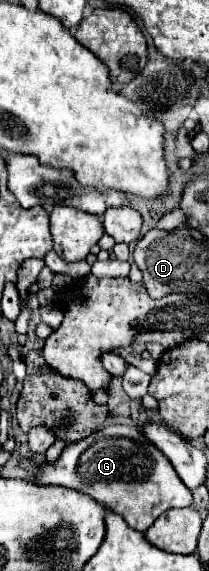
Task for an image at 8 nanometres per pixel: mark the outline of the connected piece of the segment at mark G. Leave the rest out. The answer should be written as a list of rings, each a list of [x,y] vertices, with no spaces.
[[[109,425],[89,437],[67,443],[57,461],[21,459],[19,467],[33,475],[39,485],[63,485],[91,495],[109,511],[119,513],[135,531],[147,531],[155,519],[173,507],[193,507],[191,491],[177,477],[173,465],[143,437],[139,427]]]

